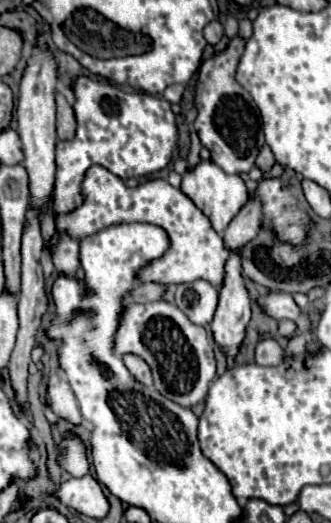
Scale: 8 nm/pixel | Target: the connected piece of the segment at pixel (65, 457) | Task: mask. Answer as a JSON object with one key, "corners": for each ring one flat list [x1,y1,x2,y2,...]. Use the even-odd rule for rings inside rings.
{"corners":[[66,435,64,443,60,447,60,465,66,469,72,477,84,477,88,473,88,461,84,455,84,445,80,439]]}

